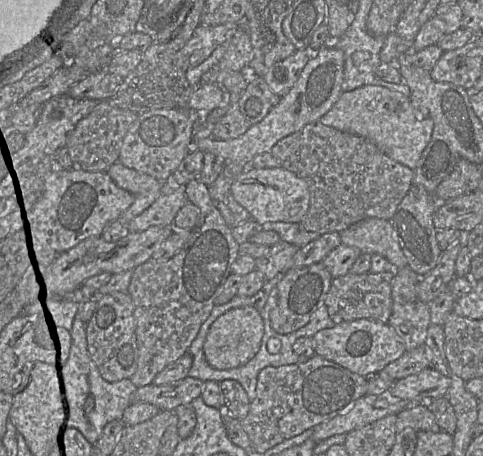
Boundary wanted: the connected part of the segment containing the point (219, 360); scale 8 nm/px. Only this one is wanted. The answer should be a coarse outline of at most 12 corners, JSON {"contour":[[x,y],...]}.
{"contour":[[253,306],[231,309],[203,345],[217,370],[258,352],[264,323]]}

